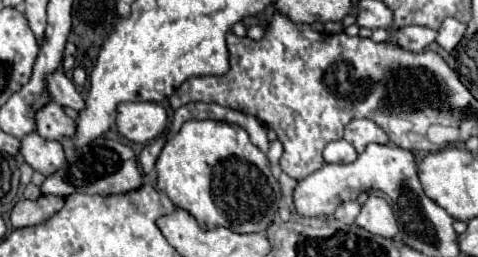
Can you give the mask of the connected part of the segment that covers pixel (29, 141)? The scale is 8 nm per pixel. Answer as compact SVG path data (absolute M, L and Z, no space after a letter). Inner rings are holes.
M37 132L21 138L21 154L25 162L43 176L51 176L65 160L63 146L57 140L41 138Z

